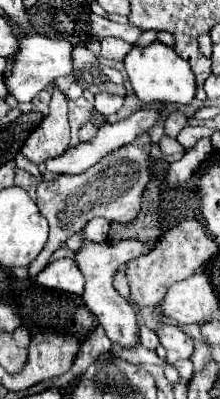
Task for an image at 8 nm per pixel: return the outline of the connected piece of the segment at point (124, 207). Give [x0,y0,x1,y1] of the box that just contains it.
[29,133,151,279]

